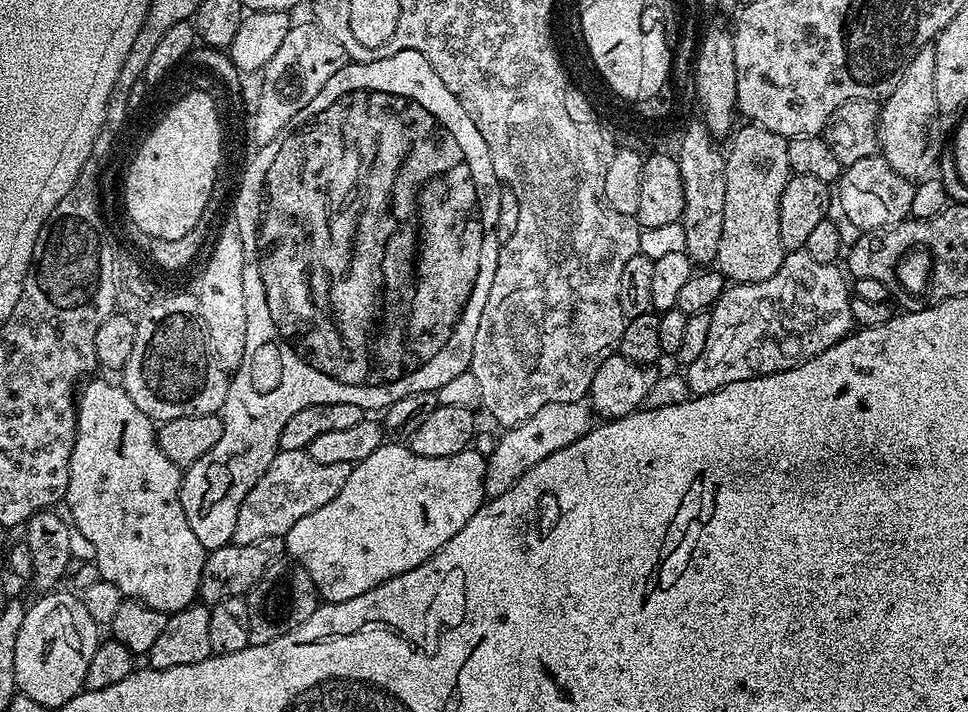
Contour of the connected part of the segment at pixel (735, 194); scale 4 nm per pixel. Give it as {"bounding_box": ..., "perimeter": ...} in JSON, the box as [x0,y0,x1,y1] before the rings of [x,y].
{"bounding_box":[715,122,792,284],"perimeter":[[[751,122],[735,129],[732,149],[726,152],[726,210],[722,214],[722,239],[715,267],[732,284],[766,282],[782,266],[786,249],[778,234],[778,206],[792,167],[788,140]]]}

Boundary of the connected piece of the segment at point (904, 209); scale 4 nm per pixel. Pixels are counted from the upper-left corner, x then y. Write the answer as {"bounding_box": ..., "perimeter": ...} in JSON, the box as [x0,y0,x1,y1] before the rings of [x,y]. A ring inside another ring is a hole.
{"bounding_box":[838,154,914,232],"perimeter":[[[881,154],[870,158],[858,158],[858,162],[847,165],[840,173],[838,191],[841,194],[845,216],[861,232],[875,228],[889,228],[909,219],[914,202],[914,184],[894,170],[887,158]]]}

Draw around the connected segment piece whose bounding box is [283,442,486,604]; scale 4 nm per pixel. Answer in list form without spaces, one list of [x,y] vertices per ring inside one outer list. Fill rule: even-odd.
[[[386,442],[374,450],[370,458],[353,464],[350,478],[346,478],[346,486],[338,490],[337,496],[330,498],[326,506],[314,510],[314,514],[306,514],[306,518],[294,522],[283,536],[287,555],[310,574],[319,599],[337,604],[358,598],[358,594],[366,594],[366,590],[374,590],[374,586],[382,586],[382,582],[398,578],[398,574],[406,574],[406,570],[414,570],[414,566],[422,566],[422,562],[431,560],[439,548],[446,546],[486,500],[486,456],[483,451],[472,451],[465,450],[446,458],[422,458],[403,443]]]

